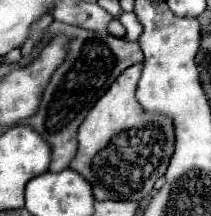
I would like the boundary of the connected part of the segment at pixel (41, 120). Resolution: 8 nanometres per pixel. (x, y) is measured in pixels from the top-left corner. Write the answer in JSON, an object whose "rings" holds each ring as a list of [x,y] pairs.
{"rings":[[[53,22],[47,28],[45,36],[51,38],[53,34],[59,32],[71,38],[71,54],[47,84],[39,114],[35,114],[35,118],[29,120],[29,126],[35,128],[35,132],[39,132],[51,146],[51,164],[49,164],[51,172],[61,172],[69,166],[71,158],[75,156],[77,128],[91,110],[91,106],[99,100],[99,96],[107,92],[107,88],[123,70],[143,62],[143,52],[139,50],[137,42],[127,42],[123,38],[115,38],[105,32],[103,34],[89,32],[79,26],[69,26],[63,22]]]}

